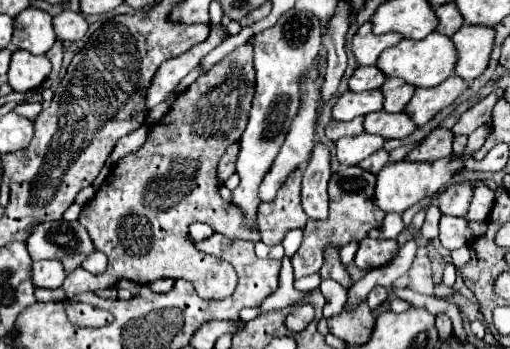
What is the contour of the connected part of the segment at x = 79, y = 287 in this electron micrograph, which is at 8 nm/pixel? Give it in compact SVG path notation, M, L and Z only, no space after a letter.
M244 43L236 47L224 61L214 65L210 73L204 77L198 77L186 93L182 93L172 109L160 119L158 125L152 127L144 147L132 155L126 155L114 169L110 169L110 175L102 183L100 191L94 195L94 199L88 205L88 213L80 217L80 223L86 227L90 239L94 241L94 247L106 253L108 257L108 267L102 275L92 275L92 273L82 273L82 269L76 269L67 274L64 281L64 291L62 288L45 289L36 288L35 297L38 302L63 301L66 303L66 314L69 321L79 327L100 327L113 321L112 315L98 307L86 303L79 303L73 300L76 293L80 291L98 291L98 289L110 289L118 281L128 279L138 285L150 285L152 281L158 279L186 279L194 283L194 289L198 291L200 297L208 299L224 299L234 293L236 289L236 275L232 267L224 261L218 261L212 255L198 253L192 241L188 239L188 227L196 221L208 223L215 232L222 233L230 239L244 239L247 241L261 240L266 245L276 245L282 243L284 235L294 229L294 227L304 227L306 225L306 213L302 211L300 205L300 181L302 181L302 169L296 167L290 177L280 187L280 197L276 197L272 203L262 203L258 209L258 226L254 229L242 225L242 213L238 207L232 203L224 201L218 195L218 173L217 165L224 151L232 141L240 139L240 133L244 133L246 123L248 123L248 111L250 103L254 97L254 47L250 43Z

